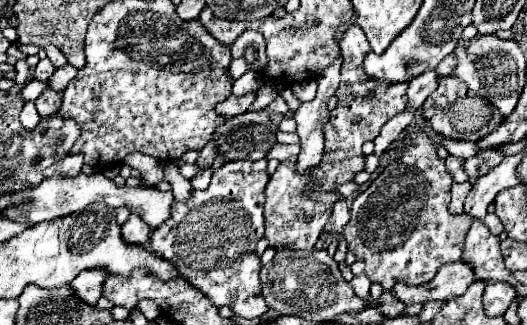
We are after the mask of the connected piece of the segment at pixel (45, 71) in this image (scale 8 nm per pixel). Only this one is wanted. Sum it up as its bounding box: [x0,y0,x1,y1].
[34,58,56,82]

